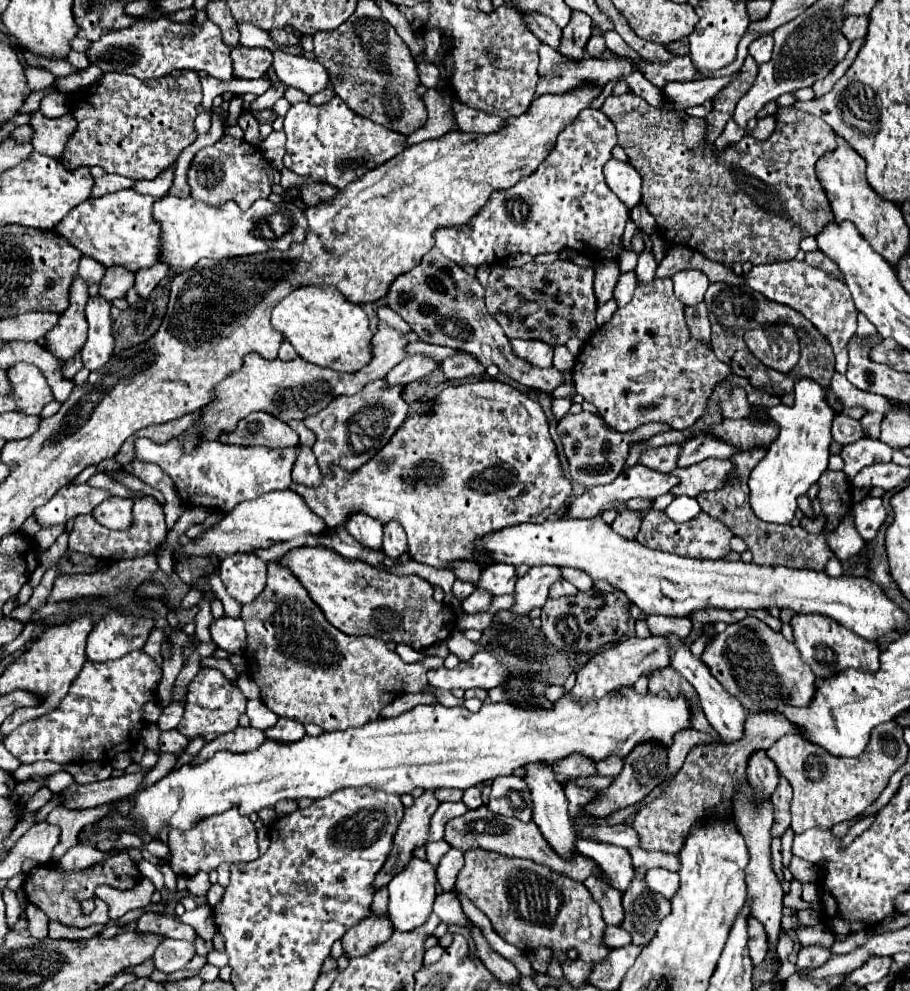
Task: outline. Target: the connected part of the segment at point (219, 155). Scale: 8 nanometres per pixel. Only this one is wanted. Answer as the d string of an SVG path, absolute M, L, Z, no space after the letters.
M227 134L217 144L197 152L187 176L191 196L195 200L201 200L209 206L221 206L227 200L233 200L241 210L247 210L259 198L269 198L273 192L271 186L279 182L279 172L273 170L273 166L269 166L265 158L261 158L259 148Z

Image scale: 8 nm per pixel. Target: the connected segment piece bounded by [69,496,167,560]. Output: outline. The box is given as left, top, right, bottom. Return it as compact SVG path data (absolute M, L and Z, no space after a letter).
M145 496L145 498L137 498L135 506L133 506L133 516L135 516L135 524L129 530L123 532L115 532L115 530L107 530L105 526L101 526L91 514L83 514L77 516L73 522L73 530L69 534L69 548L71 550L79 550L81 554L91 554L97 556L101 560L123 560L123 558L139 558L145 556L153 550L153 546L157 546L161 542L161 538L165 538L167 530L165 530L165 516L163 516L163 508L159 506L159 502L153 496Z

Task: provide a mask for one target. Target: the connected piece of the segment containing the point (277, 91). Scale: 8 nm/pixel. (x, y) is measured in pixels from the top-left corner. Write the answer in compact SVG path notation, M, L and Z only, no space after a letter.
M281 82L279 86L269 88L263 96L259 96L259 98L257 98L249 108L251 108L251 110L265 110L265 108L273 108L273 104L275 104L279 98L283 98L285 90L287 90L287 86Z

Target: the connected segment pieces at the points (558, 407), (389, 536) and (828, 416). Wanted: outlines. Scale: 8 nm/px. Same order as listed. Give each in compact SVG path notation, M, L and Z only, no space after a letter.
M556 398L553 401L553 409L552 413L554 414L557 420L560 420L569 412L569 409L572 405L573 401L567 398Z
M389 522L383 528L383 532L385 532L385 536L383 536L383 552L385 552L385 556L399 562L401 554L407 552L407 536L405 536L405 532L401 530L401 526L397 522Z
M803 378L795 384L795 404L793 406L773 406L765 408L765 414L781 426L779 438L771 444L763 460L751 470L749 476L749 502L751 510L763 522L789 524L797 510L797 498L813 486L819 476L827 470L829 444L831 444L831 420L835 412L825 400L825 388L817 382Z

